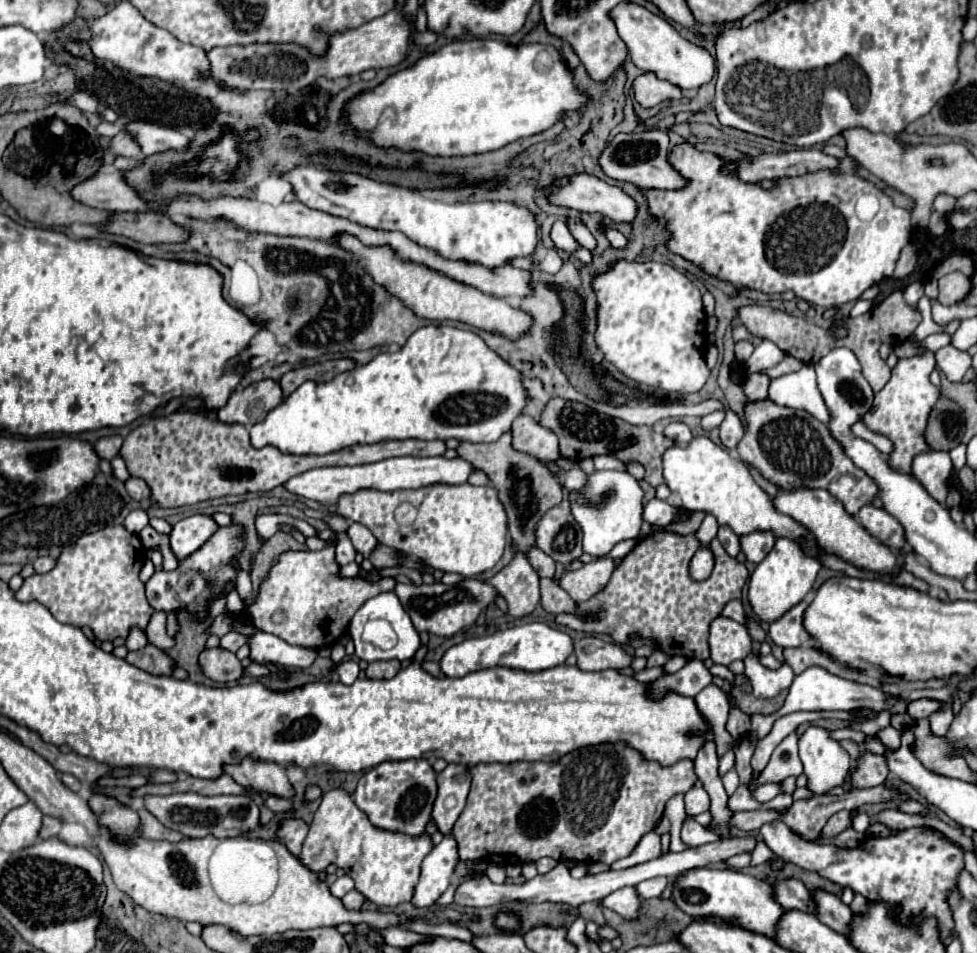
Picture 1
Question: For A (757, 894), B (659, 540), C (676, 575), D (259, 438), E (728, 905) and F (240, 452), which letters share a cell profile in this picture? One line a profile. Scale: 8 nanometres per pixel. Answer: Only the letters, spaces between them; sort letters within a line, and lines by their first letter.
A E
B C
D
F

